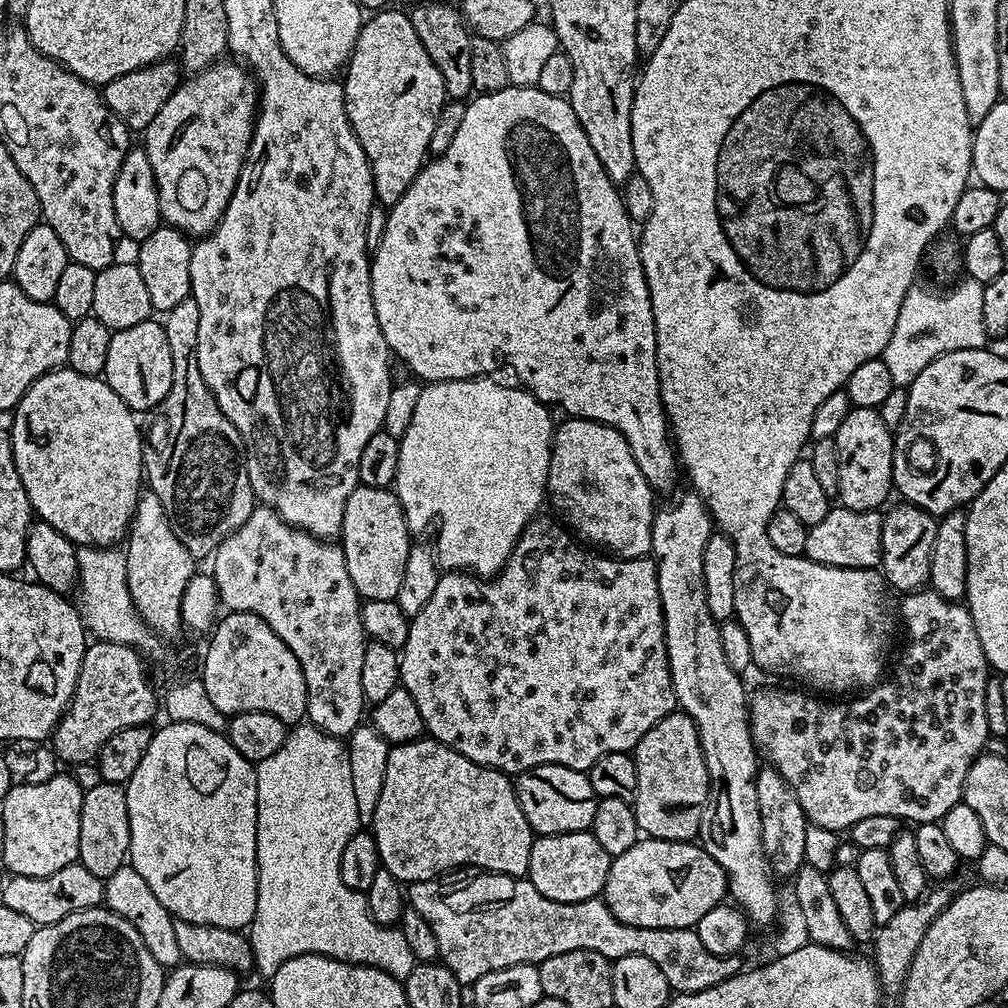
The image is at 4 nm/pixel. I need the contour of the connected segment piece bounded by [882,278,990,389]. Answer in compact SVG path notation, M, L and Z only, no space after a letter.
M967 278L953 283L947 290L936 286L932 289L914 286L908 291L906 298L902 298L898 322L894 322L894 334L890 334L890 342L886 342L882 357L895 387L907 389L914 378L918 378L918 374L942 354L983 348L989 343L986 326L982 326L983 293L983 284Z

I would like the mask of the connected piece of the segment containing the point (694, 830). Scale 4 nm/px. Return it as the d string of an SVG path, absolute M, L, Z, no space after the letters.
M673 710L653 728L646 730L644 737L636 743L634 759L638 770L634 807L641 833L653 840L695 841L699 837L700 824L706 819L706 809L710 804L710 781L698 730L692 719L682 710Z

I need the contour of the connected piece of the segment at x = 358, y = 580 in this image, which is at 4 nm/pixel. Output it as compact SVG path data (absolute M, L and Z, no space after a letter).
M360 484L346 498L346 510L342 514L342 530L338 543L344 549L346 570L350 570L350 582L354 582L357 594L364 600L395 600L398 586L402 586L402 573L406 570L406 554L412 549L408 523L404 511L392 488L375 488Z

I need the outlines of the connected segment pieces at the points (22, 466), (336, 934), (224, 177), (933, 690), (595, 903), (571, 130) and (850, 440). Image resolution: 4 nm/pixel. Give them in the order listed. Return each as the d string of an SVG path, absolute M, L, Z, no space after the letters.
M65 366L47 372L32 383L10 419L14 466L18 466L18 478L22 478L22 486L26 486L33 513L77 546L106 548L123 541L146 476L146 440L141 425L140 428L136 425L137 413L128 408L100 376L78 374Z
M300 722L289 731L288 740L274 754L270 762L265 762L256 768L256 785L258 786L258 818L256 819L256 873L258 874L258 906L250 925L250 939L252 942L252 958L255 971L261 972L264 978L270 978L282 966L282 962L290 962L290 958L298 958L302 954L322 954L333 956L347 964L365 964L371 968L382 970L401 982L414 970L418 963L414 958L410 946L406 943L406 934L402 934L399 927L385 926L374 920L370 914L370 906L365 893L350 890L346 882L340 877L342 866L342 850L346 850L346 842L354 838L354 834L361 827L359 822L357 799L354 796L353 777L350 775L350 758L345 741L339 736L328 736L313 724Z
M221 58L208 68L203 68L201 72L189 75L187 79L174 90L174 94L170 94L170 98L166 98L166 106L162 106L162 110L158 110L157 116L154 117L154 122L150 122L150 126L145 128L142 133L142 139L144 139L144 141L142 141L142 147L144 153L150 158L150 166L154 166L154 178L158 186L160 218L167 227L176 228L189 238L203 238L207 236L209 232L216 229L216 223L222 218L222 214L234 194L234 186L240 177L240 171L244 165L244 155L248 152L248 147L252 141L252 127L256 124L257 111L258 85L255 76L248 71L243 63L233 62L228 58Z
M931 590L909 592L899 601L898 616L902 621L902 632L908 635L904 644L904 653L896 664L896 669L887 678L881 679L875 688L867 689L857 695L848 705L827 704L827 699L817 698L804 690L791 692L788 688L764 688L761 692L753 691L750 696L748 721L752 723L752 740L761 757L769 756L771 767L782 774L782 778L798 794L798 802L802 802L802 810L808 815L809 825L825 828L828 832L847 833L854 822L862 822L862 818L871 818L877 814L890 814L901 822L913 820L913 825L935 824L944 819L946 813L958 803L964 794L966 774L976 757L985 751L984 743L990 740L988 723L986 722L986 686L990 679L990 665L982 650L982 642L978 642L978 630L974 630L972 615L963 603L942 598L942 594Z
M481 871L473 880L465 884L443 884L443 879L419 880L407 885L406 900L426 922L430 922L430 930L434 930L434 938L438 938L440 960L458 978L462 986L475 984L482 974L490 974L494 970L502 970L506 966L519 964L540 965L546 958L554 954L566 954L566 950L594 950L607 960L613 961L627 956L645 956L666 974L666 982L673 993L697 992L710 990L718 986L718 982L726 982L726 978L735 976L741 971L741 957L719 956L710 954L706 946L702 946L702 938L691 928L643 928L642 926L626 926L614 918L603 899L583 900L567 904L554 902L542 894L527 878L502 876L498 872Z
M509 86L497 92L477 95L467 101L467 106L462 127L458 134L454 134L450 150L446 150L442 156L429 159L412 179L406 194L387 209L385 233L370 260L374 314L378 314L378 326L386 338L391 355L402 361L413 377L424 382L471 380L474 376L496 374L505 364L516 371L520 379L517 381L543 404L557 404L568 411L569 417L593 420L618 430L618 434L626 438L626 446L630 446L630 454L634 454L634 462L638 462L638 470L642 470L642 478L646 478L652 491L656 494L675 493L676 479L682 476L682 470L678 465L678 454L670 437L670 425L660 397L654 310L650 306L650 290L640 261L638 232L626 214L621 189L612 183L602 162L598 162L598 154L594 154L594 146L590 146L586 130L582 130L565 97L546 94L535 86Z
M853 408L846 414L835 436L838 450L838 500L841 505L859 512L874 512L885 507L884 499L893 495L893 429L888 428L874 408Z

